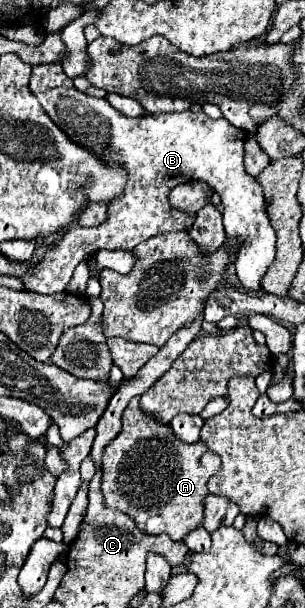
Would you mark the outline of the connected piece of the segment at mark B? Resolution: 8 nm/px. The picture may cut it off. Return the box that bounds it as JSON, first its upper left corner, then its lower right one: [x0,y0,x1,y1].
[22,51,276,295]

